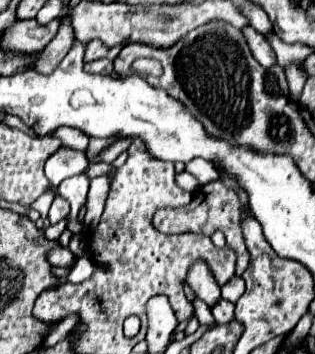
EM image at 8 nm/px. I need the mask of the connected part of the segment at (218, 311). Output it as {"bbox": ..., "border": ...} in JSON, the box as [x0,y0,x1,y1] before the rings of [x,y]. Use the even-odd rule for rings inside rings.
{"bbox":[212,299,234,323],"border":[[[220,299],[216,305],[212,305],[212,315],[216,323],[228,323],[234,319],[234,303]]]}

